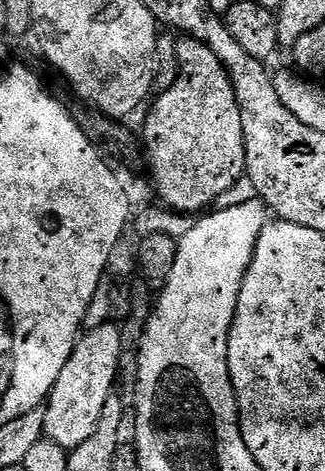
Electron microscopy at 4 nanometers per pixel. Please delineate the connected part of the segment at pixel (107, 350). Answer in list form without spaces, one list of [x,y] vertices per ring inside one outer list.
[[[98,325],[94,330],[83,332],[78,338],[78,344],[74,346],[72,355],[60,373],[60,379],[54,384],[54,390],[44,405],[46,423],[44,433],[49,440],[57,443],[61,449],[67,451],[77,448],[84,443],[96,431],[96,425],[100,423],[100,415],[104,411],[104,403],[115,392],[114,380],[118,377],[118,364],[122,361],[122,333],[114,325]]]

